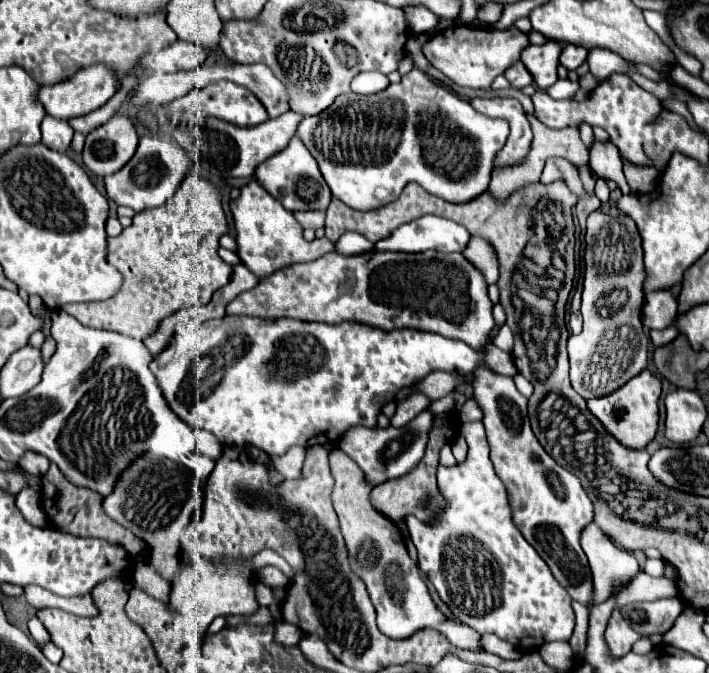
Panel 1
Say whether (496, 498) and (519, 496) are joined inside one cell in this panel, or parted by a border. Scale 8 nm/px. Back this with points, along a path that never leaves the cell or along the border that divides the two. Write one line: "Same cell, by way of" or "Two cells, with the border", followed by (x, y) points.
Two cells, with the border (482, 421), (489, 442), (490, 458), (496, 474), (504, 483), (514, 524), (551, 570)

